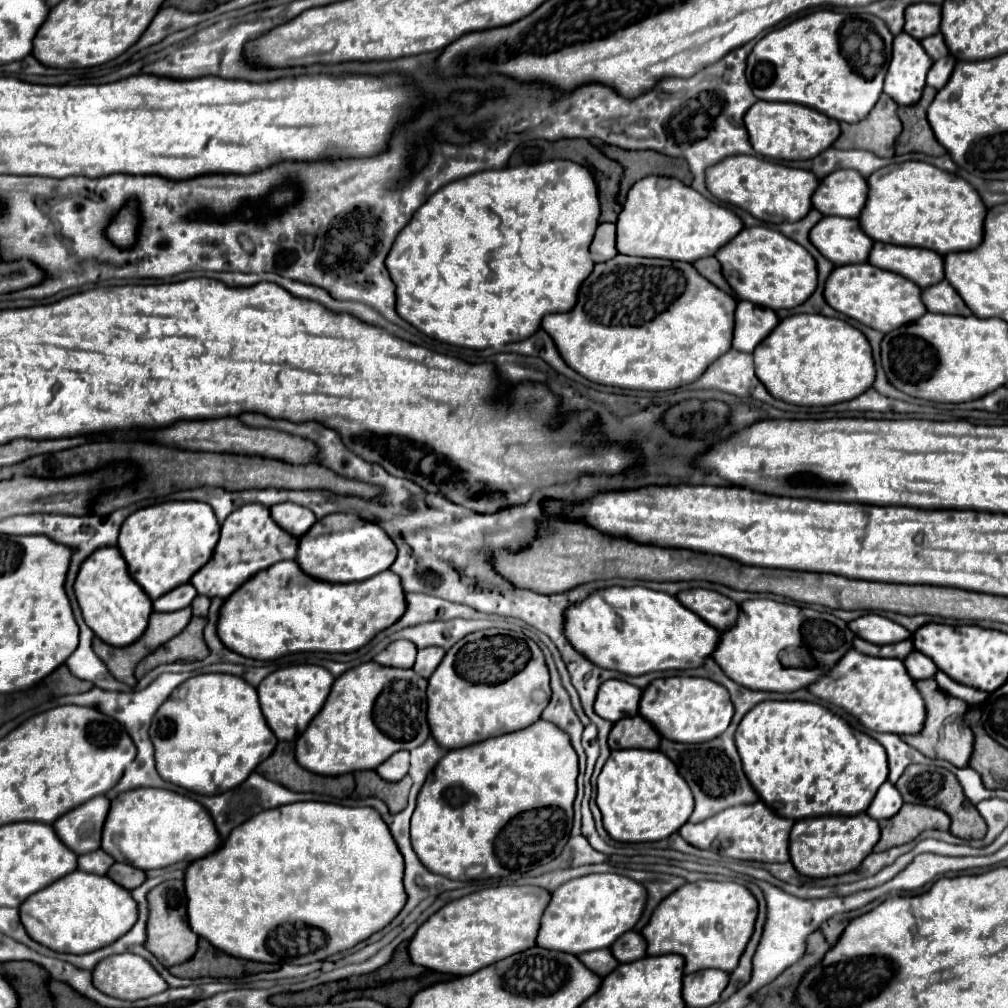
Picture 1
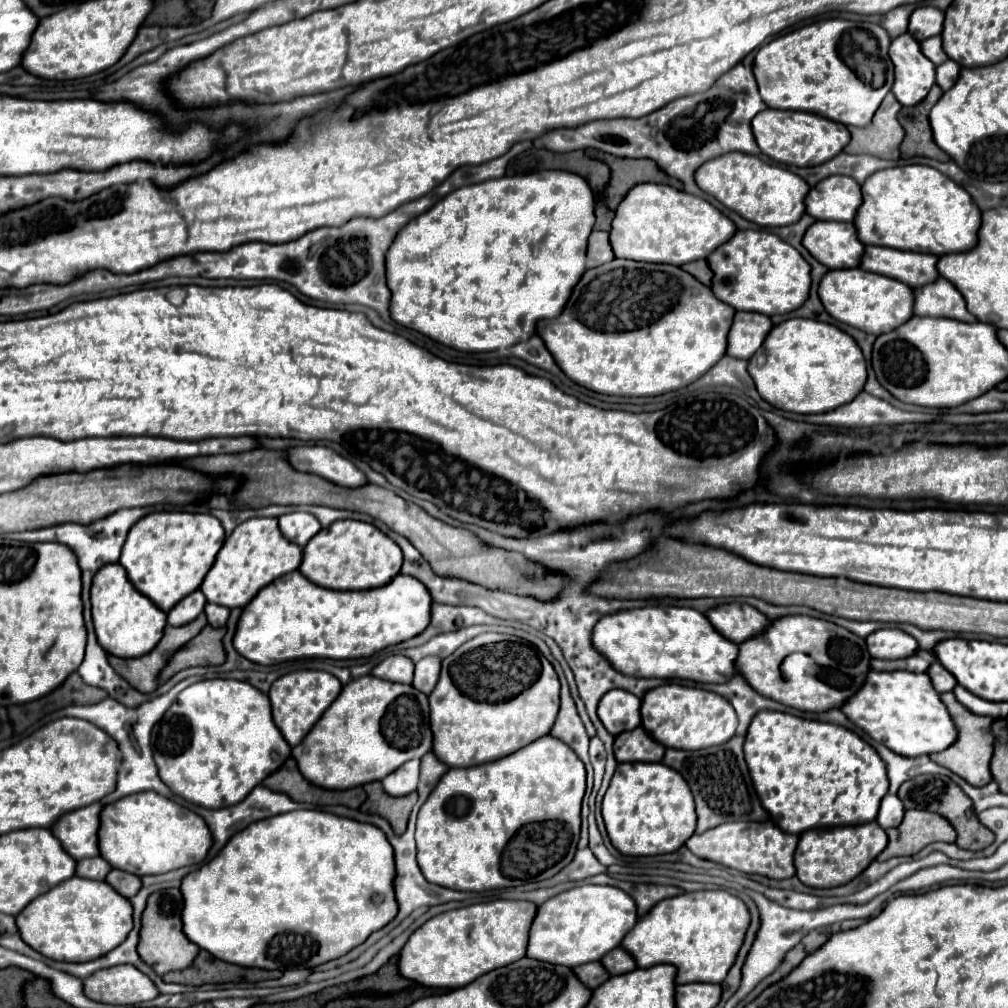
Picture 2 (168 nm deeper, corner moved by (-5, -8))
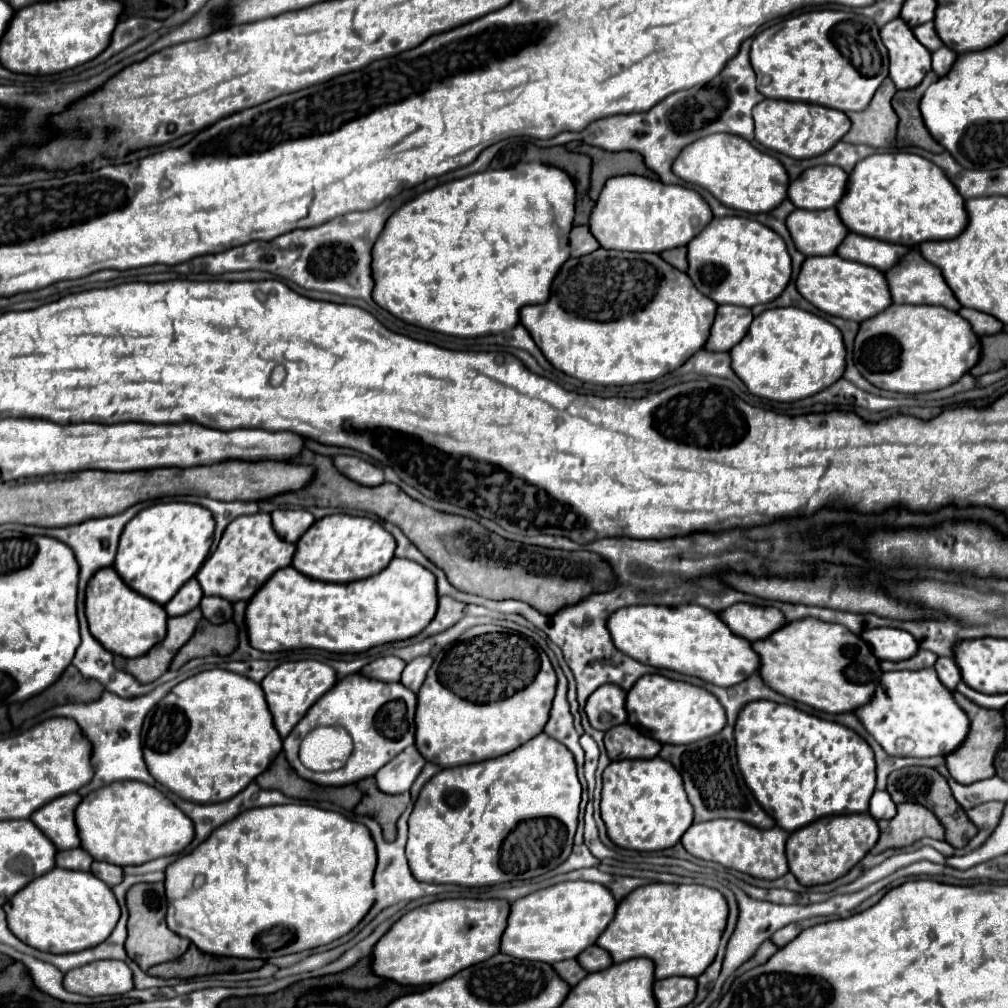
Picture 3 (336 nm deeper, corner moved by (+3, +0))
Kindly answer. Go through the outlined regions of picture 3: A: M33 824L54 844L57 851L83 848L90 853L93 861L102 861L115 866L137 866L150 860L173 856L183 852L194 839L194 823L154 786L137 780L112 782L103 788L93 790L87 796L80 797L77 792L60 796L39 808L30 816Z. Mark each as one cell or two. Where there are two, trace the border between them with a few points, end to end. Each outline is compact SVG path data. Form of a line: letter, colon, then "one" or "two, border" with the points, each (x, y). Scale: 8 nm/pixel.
A: two, border (82, 797), (74, 810), (74, 821), (80, 846)

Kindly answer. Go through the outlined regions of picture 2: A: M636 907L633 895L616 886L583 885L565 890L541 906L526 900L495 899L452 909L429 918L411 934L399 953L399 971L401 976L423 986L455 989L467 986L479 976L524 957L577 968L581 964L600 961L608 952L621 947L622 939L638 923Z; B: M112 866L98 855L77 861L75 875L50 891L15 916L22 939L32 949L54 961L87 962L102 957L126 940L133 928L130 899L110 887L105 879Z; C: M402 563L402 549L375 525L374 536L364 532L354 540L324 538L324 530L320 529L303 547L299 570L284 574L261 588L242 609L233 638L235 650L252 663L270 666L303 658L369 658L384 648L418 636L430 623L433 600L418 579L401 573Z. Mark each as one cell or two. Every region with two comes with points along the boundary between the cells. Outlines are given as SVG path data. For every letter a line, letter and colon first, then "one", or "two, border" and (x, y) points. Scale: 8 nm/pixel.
A: two, border (538, 906), (529, 927), (525, 951), (526, 956)
B: two, border (75, 875), (90, 879), (104, 881)
C: two, border (298, 571), (319, 586), (331, 590), (367, 590), (387, 583), (400, 573)

